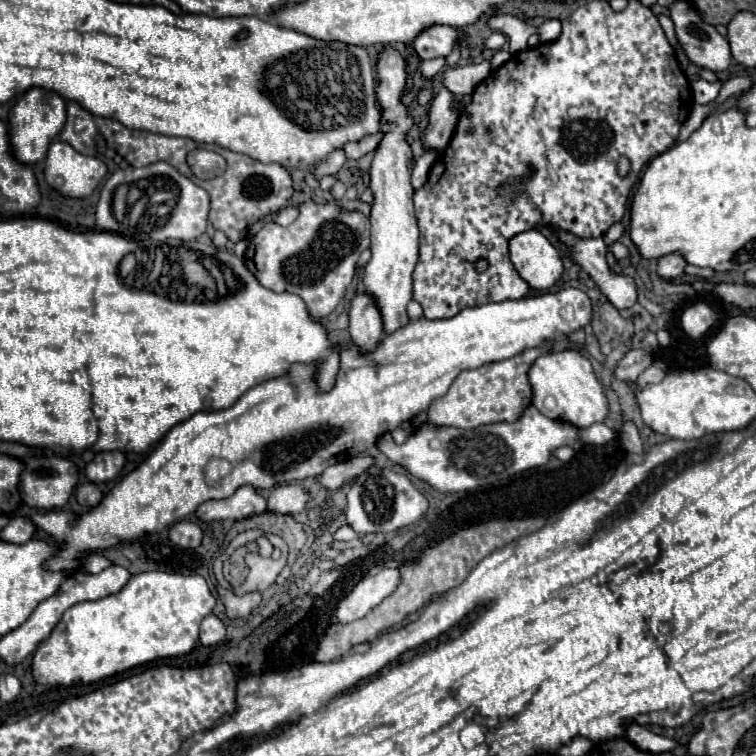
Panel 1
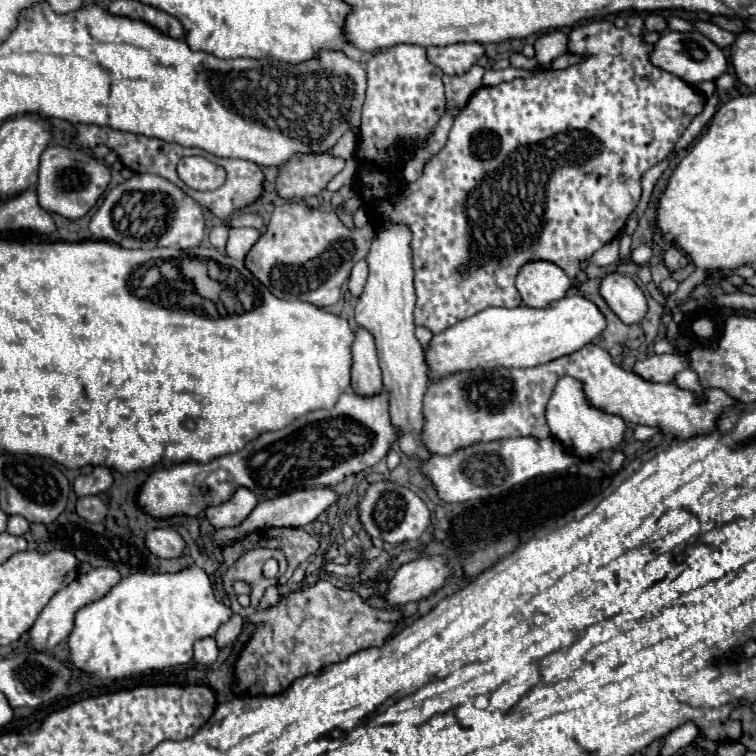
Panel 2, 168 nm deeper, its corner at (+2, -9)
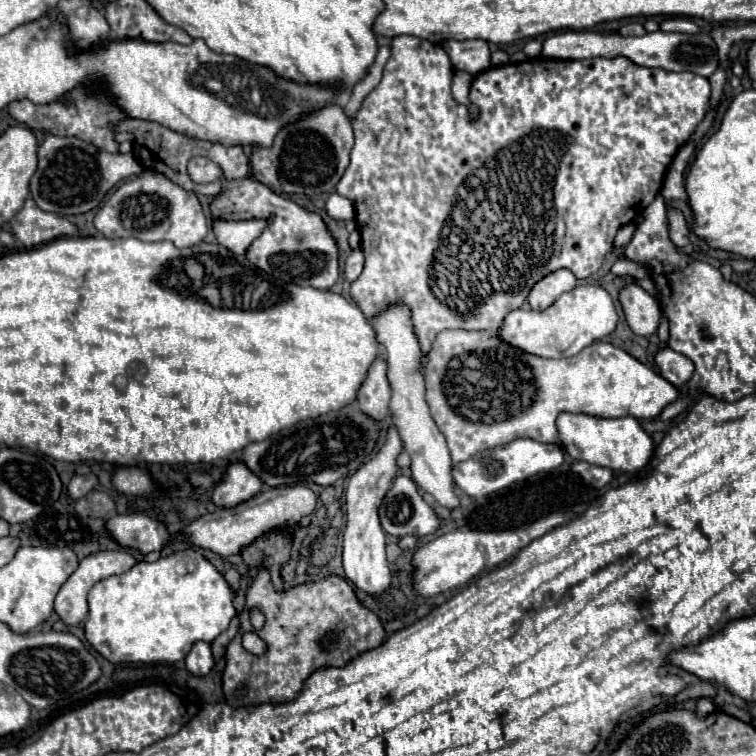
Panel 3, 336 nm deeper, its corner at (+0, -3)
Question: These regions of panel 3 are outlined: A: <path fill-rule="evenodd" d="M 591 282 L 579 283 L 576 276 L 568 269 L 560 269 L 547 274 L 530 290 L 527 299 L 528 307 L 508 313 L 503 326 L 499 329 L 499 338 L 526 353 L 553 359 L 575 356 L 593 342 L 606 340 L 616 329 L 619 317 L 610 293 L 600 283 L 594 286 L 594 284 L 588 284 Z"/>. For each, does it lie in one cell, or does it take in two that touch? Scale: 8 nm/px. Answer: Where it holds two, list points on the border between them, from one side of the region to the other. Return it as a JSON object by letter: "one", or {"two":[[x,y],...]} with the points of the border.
{"A":{"two":[[578,282],[572,289],[562,293],[544,309],[535,310],[527,307]]}}

